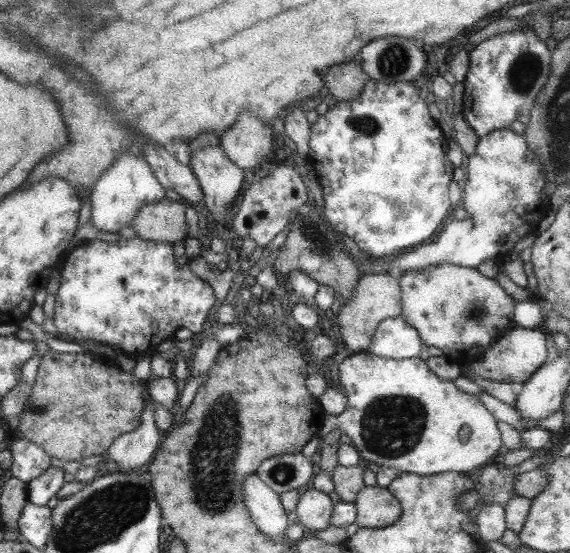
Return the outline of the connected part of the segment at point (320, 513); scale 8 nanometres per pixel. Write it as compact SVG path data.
M307 486L300 493L294 511L298 523L311 534L330 525L333 503L326 493Z

